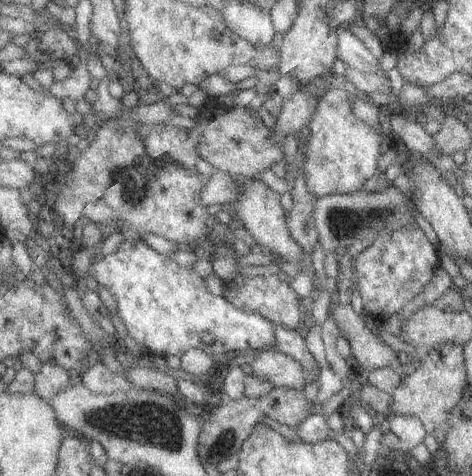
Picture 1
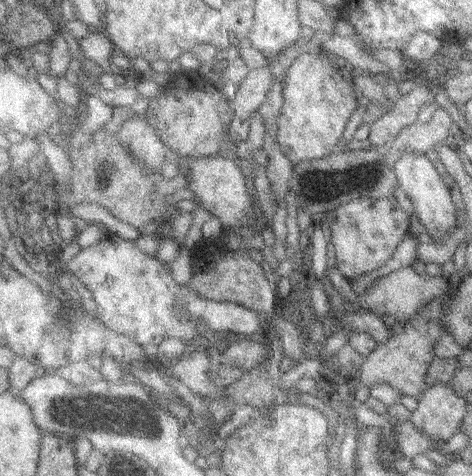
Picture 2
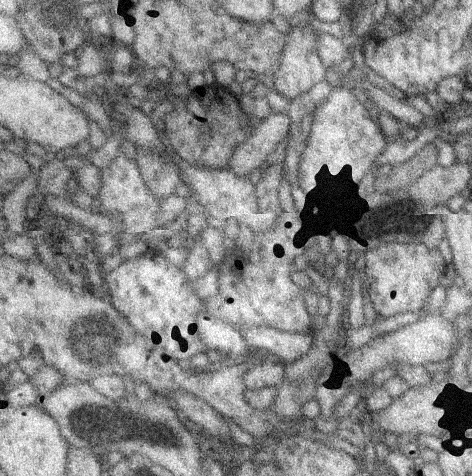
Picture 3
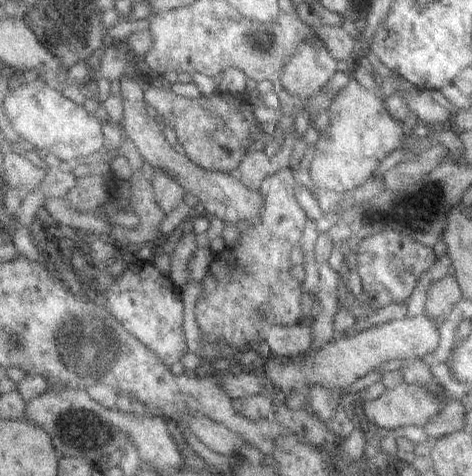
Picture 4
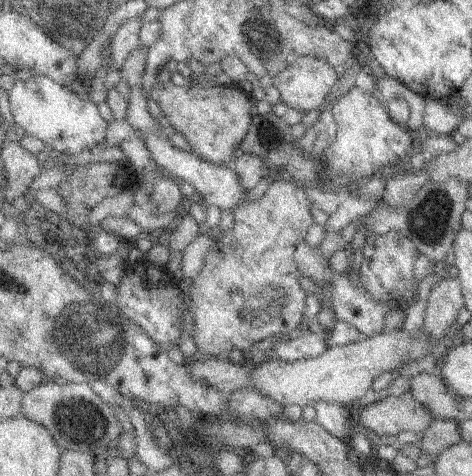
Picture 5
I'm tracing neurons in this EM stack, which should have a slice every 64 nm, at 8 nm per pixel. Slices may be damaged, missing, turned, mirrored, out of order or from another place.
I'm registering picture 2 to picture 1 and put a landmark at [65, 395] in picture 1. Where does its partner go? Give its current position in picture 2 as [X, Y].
[42, 389]

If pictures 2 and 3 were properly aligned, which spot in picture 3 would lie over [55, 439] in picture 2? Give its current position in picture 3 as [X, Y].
[80, 451]

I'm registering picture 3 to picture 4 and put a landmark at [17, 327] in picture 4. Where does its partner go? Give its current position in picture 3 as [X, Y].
[27, 320]

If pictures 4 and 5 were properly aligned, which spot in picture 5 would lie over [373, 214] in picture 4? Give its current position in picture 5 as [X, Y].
[373, 221]

